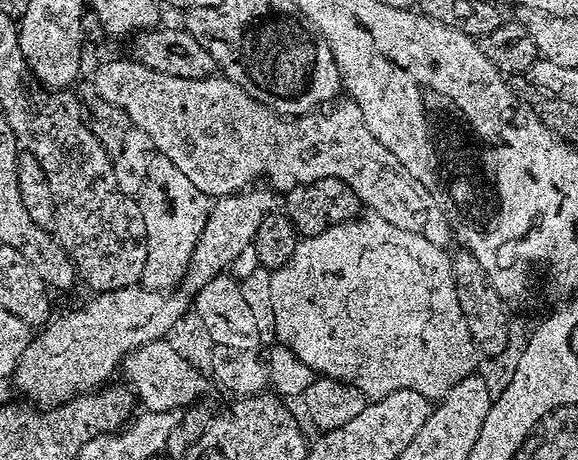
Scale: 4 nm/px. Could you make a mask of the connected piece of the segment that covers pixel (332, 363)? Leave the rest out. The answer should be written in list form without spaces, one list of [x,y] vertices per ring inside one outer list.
[[[369,213],[367,217],[353,216],[346,222],[329,224],[322,232],[301,237],[296,243],[290,260],[286,260],[286,264],[282,264],[282,268],[271,271],[269,280],[270,298],[268,299],[267,309],[270,311],[271,329],[276,329],[277,336],[284,341],[281,343],[292,352],[301,365],[307,366],[317,375],[320,373],[328,377],[313,377],[302,395],[304,410],[308,413],[309,420],[317,426],[317,431],[320,432],[338,428],[342,424],[354,420],[354,416],[358,416],[362,399],[360,399],[360,394],[356,390],[369,394],[367,397],[372,400],[382,397],[383,394],[389,394],[392,390],[416,390],[420,394],[432,396],[432,393],[439,386],[447,388],[452,383],[468,377],[477,369],[476,358],[478,359],[478,351],[476,345],[472,342],[466,320],[462,316],[460,303],[455,299],[456,279],[454,277],[454,268],[452,264],[448,264],[448,260],[444,256],[445,251],[439,246],[430,244],[430,240],[426,240],[424,235],[415,229],[405,228],[403,225],[390,220],[382,220],[374,213]]]

